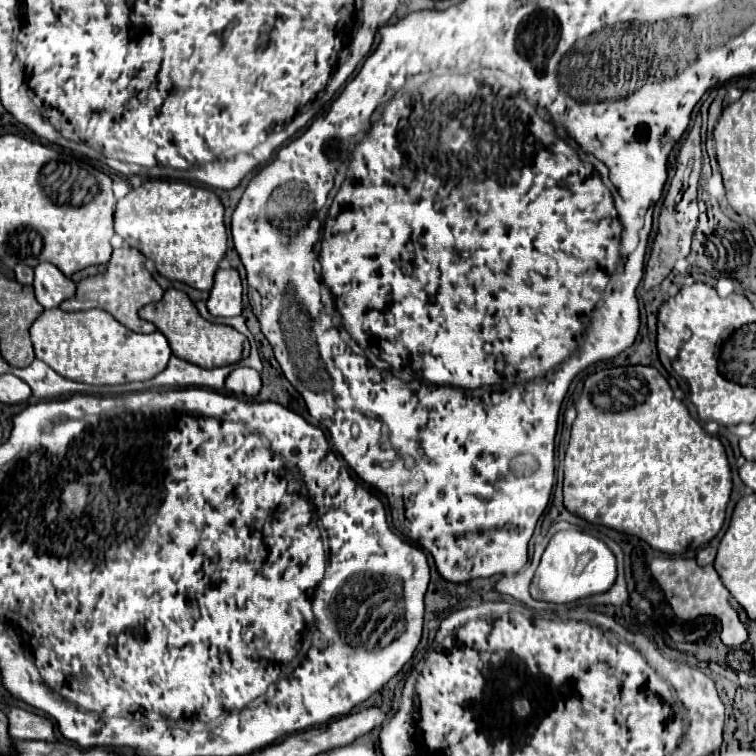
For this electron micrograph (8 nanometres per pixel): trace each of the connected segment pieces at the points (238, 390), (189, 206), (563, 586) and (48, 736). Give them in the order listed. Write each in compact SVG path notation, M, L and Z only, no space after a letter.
M235 367L225 379L225 389L239 397L255 397L261 389L261 377L251 367Z
M145 181L117 201L115 233L151 259L157 271L199 291L213 287L213 275L227 251L225 209L219 197L185 181Z
M567 529L551 537L541 557L541 563L535 571L531 583L531 595L543 601L569 603L583 597L591 597L595 593L603 593L613 585L615 577L617 577L617 567L611 549L601 539L595 539L593 535L581 533L577 529Z
M9 707L7 711L9 719L9 735L13 739L37 739L37 741L55 741L53 725L49 719L39 717L31 711Z

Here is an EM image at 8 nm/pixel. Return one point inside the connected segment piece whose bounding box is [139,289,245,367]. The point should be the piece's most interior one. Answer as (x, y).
(191, 337)

